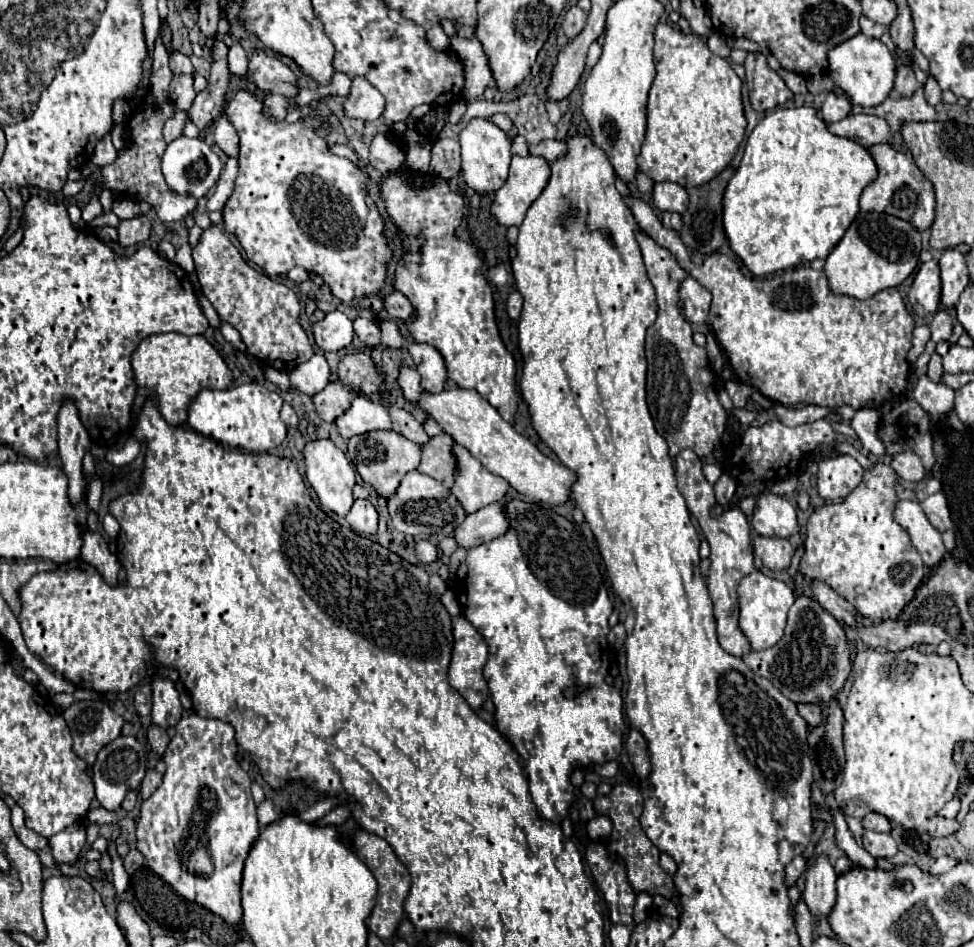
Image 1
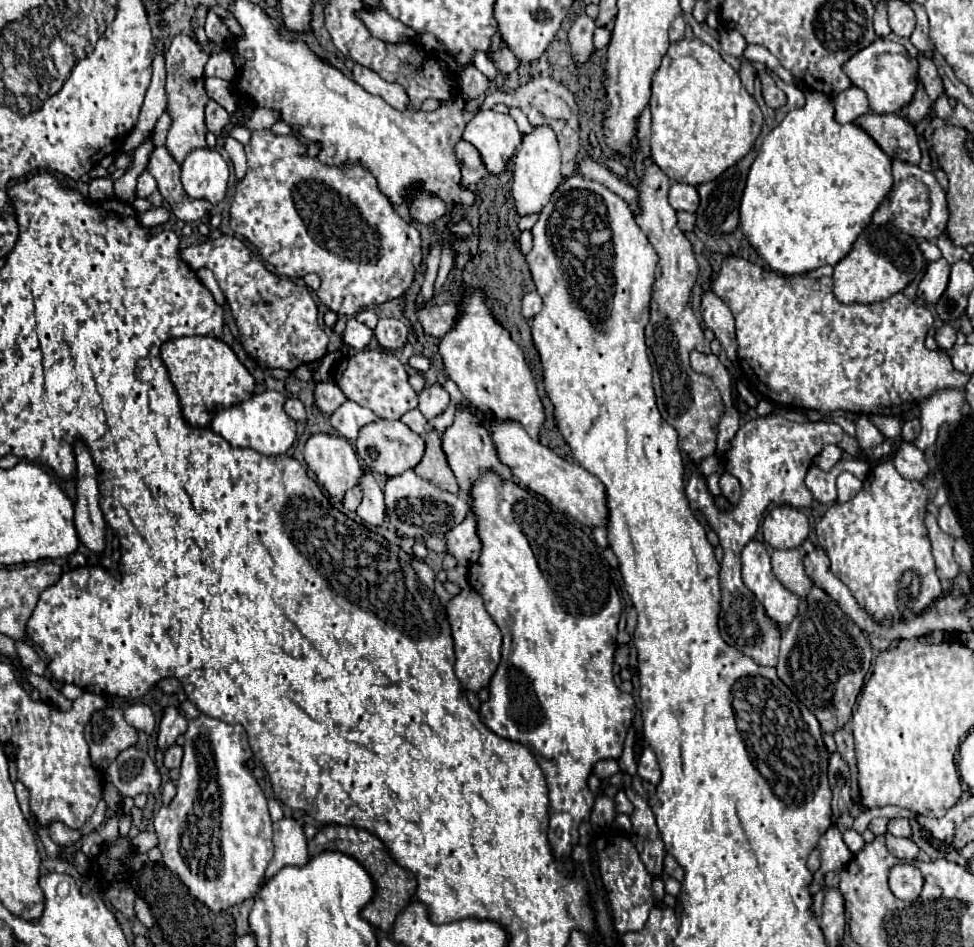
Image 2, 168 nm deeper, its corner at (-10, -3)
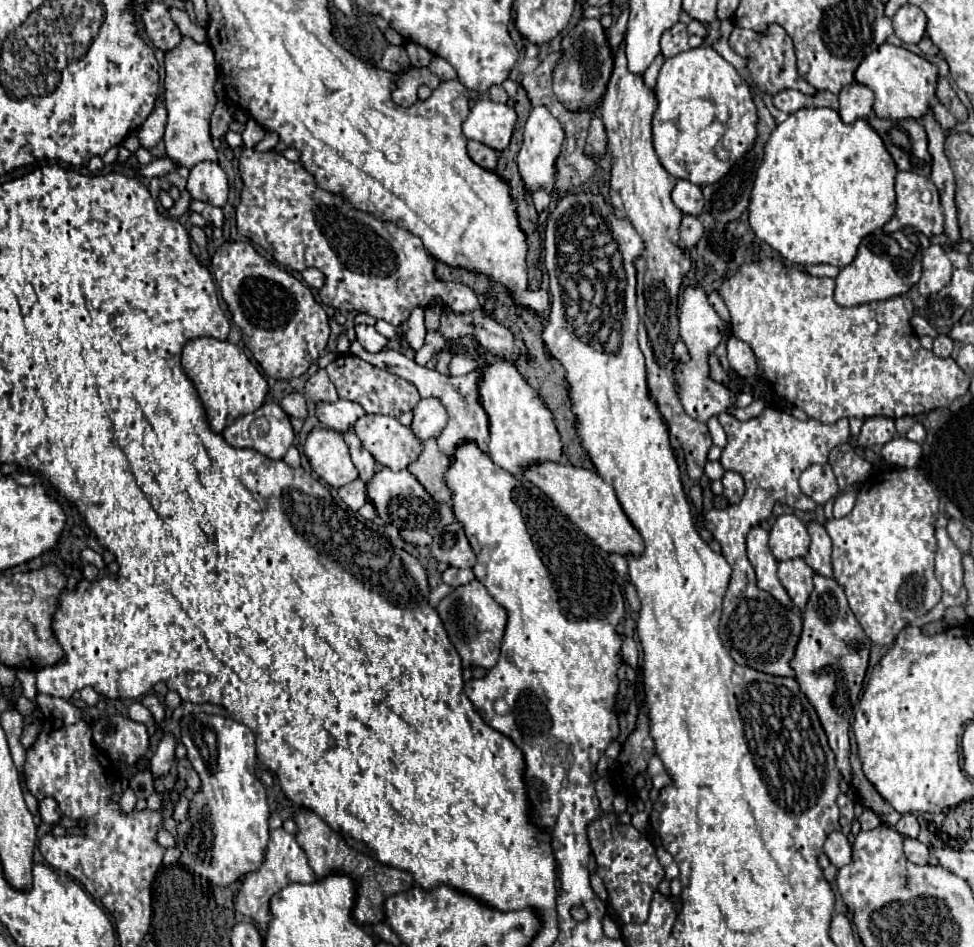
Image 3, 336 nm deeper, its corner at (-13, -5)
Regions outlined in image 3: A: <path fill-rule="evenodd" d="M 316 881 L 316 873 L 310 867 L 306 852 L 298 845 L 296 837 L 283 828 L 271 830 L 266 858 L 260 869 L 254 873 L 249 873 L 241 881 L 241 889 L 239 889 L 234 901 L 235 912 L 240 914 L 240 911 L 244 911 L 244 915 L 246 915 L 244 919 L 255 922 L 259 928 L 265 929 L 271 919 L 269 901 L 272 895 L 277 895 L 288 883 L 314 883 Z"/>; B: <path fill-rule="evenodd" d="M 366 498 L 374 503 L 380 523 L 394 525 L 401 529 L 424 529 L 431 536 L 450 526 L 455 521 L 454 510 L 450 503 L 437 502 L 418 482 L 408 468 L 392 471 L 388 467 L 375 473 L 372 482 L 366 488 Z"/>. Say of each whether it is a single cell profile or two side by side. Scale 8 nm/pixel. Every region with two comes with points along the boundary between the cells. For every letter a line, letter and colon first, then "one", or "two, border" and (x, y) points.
A: one
B: one

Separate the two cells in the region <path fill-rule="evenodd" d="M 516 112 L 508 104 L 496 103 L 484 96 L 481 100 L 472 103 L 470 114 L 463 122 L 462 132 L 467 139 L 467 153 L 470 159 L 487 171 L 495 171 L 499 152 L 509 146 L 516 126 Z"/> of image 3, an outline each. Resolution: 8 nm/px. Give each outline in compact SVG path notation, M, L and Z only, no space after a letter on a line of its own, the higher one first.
M484 96L472 103L470 114L463 122L462 132L467 139L501 152L510 144L516 120L513 107L493 102Z
M467 141L467 153L470 159L487 171L495 171L497 161L499 159L499 152L493 151L487 145L478 143L478 141Z

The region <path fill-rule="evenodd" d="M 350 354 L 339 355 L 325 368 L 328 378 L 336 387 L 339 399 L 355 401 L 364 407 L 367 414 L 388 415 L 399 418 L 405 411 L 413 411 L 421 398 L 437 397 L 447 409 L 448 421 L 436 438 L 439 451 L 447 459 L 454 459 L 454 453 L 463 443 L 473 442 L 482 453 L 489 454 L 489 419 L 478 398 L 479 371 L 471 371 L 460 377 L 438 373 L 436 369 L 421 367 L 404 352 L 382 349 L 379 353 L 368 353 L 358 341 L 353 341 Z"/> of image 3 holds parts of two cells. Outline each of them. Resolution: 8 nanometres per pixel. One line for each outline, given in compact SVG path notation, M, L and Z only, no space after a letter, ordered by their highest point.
M355 340L351 343L349 351L350 354L356 355L356 357L363 359L371 365L385 368L403 377L403 379L406 379L406 381L416 387L421 398L437 397L437 399L442 401L442 404L444 404L444 407L447 409L448 421L446 427L442 428L436 441L439 451L442 451L447 459L454 459L454 453L457 451L458 447L461 447L463 443L467 442L473 442L482 453L489 454L489 419L487 419L487 415L479 403L477 390L479 371L471 371L471 373L461 375L460 377L453 377L448 374L442 375L442 373L438 373L436 369L429 369L426 366L421 367L414 359L410 359L410 357L404 355L404 352L385 348L379 353L368 353L368 351L364 350L362 345Z
M339 355L325 368L328 378L336 387L339 399L355 401L364 407L367 414L388 415L399 418L405 411L413 411L420 402L420 394L412 383L385 368L376 367L356 355Z

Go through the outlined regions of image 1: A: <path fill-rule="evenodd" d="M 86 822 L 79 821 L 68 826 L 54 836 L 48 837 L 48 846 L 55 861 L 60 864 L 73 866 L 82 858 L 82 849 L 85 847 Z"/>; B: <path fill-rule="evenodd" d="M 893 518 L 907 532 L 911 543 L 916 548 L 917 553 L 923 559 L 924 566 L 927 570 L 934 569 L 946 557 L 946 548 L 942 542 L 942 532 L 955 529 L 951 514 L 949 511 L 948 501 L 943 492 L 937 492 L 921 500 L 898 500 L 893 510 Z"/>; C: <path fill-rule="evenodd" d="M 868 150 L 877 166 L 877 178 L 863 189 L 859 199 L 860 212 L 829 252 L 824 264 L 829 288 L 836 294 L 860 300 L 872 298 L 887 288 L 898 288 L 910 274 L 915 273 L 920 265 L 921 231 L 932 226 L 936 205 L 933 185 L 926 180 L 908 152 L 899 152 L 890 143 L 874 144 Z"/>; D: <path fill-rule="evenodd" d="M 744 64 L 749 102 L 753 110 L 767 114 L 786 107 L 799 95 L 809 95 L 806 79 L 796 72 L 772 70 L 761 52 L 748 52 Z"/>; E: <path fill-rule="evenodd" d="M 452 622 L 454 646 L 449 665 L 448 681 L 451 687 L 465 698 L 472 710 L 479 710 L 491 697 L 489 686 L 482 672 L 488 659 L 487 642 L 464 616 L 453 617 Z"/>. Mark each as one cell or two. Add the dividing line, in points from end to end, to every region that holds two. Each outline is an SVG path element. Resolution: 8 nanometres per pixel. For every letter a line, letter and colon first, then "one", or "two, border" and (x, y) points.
A: one
B: two, border (920, 500), (920, 506), (924, 511), (926, 519), (941, 533)
C: two, border (860, 211), (876, 211), (896, 215), (906, 221), (910, 221), (920, 231)
D: two, border (778, 71), (784, 83), (796, 96)
E: one

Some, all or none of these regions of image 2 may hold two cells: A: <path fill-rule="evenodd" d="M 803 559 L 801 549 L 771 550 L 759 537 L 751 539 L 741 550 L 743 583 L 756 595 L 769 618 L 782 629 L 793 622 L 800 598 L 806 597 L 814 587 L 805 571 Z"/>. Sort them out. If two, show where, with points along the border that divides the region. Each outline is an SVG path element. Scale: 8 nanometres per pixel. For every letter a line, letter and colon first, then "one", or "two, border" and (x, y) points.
A: two, border (771, 550), (769, 552), (769, 559), (772, 573), (799, 598)

